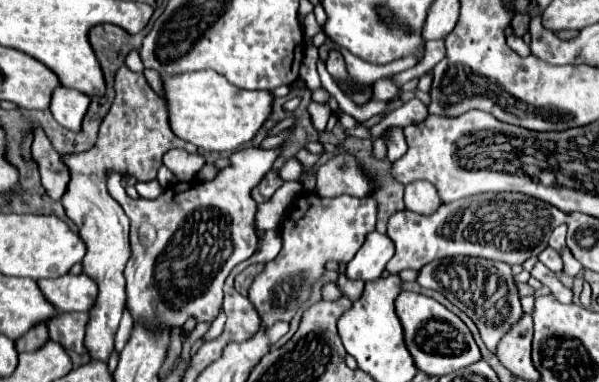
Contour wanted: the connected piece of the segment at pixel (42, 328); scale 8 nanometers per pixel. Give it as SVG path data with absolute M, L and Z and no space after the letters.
M36 325L34 329L30 329L30 333L26 333L26 337L20 337L20 341L16 341L16 351L34 351L38 347L42 347L48 341L48 327L46 325Z

